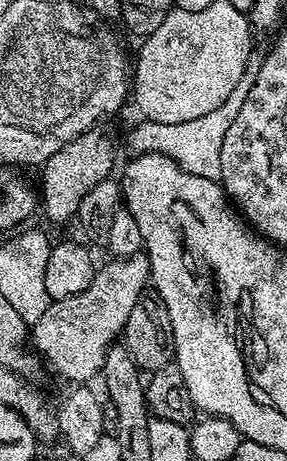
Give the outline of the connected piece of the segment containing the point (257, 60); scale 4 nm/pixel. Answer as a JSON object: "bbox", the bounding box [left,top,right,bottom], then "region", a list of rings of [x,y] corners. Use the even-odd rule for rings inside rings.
{"bbox":[128,53,263,180],"region":[[[258,53],[250,55],[245,72],[240,76],[240,81],[230,96],[217,109],[184,123],[154,123],[148,120],[139,120],[139,124],[128,135],[128,147],[133,156],[140,156],[146,153],[162,154],[177,162],[184,170],[200,178],[210,178],[219,180],[221,175],[221,151],[222,142],[229,131],[231,123],[234,123],[235,116],[239,109],[246,103],[246,98],[250,95],[250,90],[254,87],[254,82],[261,71],[263,56]]]}

